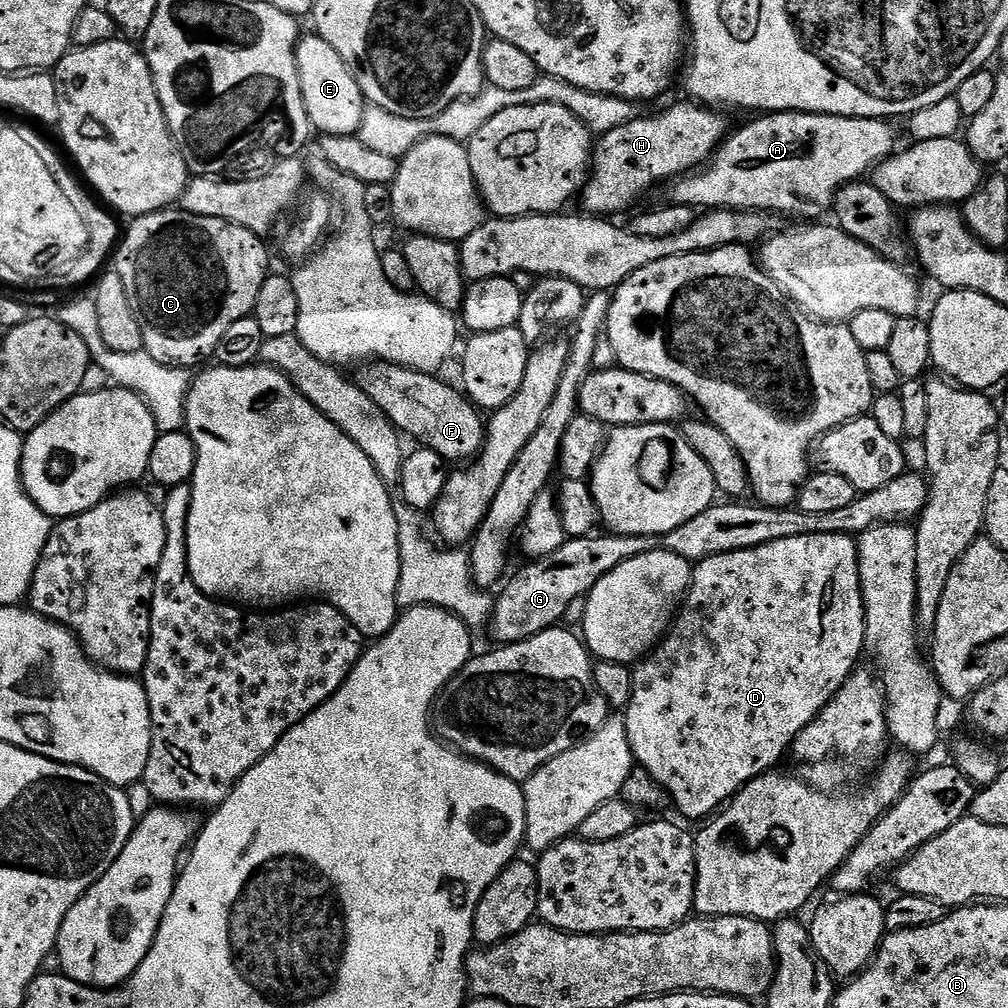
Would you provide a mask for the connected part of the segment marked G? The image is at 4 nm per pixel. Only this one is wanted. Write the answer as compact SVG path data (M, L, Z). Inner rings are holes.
M899 476L890 482L890 486L857 495L850 506L842 506L842 510L830 510L830 514L806 514L796 506L766 508L756 502L716 502L712 507L702 510L698 518L690 518L690 522L678 526L678 530L670 530L665 536L593 534L565 539L563 546L554 550L554 554L525 563L525 568L499 589L500 596L498 592L492 609L490 633L497 640L495 643L503 646L517 644L537 636L539 632L545 632L547 628L557 627L563 621L560 619L571 610L572 603L575 600L583 601L592 587L606 574L610 574L610 570L647 552L669 552L689 562L699 562L714 554L746 550L766 542L778 542L782 538L802 538L814 534L844 534L856 538L861 532L875 528L878 524L915 521L927 507L930 493L925 477L921 476Z

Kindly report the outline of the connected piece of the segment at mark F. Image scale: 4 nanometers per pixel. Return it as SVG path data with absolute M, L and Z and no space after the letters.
M368 362L360 370L355 383L385 412L397 432L413 436L417 445L434 450L445 462L468 462L479 456L486 439L486 420L459 387L451 388L439 375L397 364Z

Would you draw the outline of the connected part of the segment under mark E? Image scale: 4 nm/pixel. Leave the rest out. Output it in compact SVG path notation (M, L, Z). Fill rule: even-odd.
M305 35L296 45L298 74L302 82L302 98L313 129L325 136L356 136L360 131L366 101L356 81L356 73L342 62L338 50L322 37Z

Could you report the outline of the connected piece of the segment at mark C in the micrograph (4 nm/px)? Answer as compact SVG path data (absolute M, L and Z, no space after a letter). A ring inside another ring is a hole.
M183 210L151 212L135 217L129 224L132 225L128 233L123 233L114 252L114 271L126 285L130 310L134 310L134 318L138 318L138 326L142 329L144 351L158 358L158 362L189 370L195 369L195 364L211 361L227 328L238 322L238 318L246 318L256 311L258 290L262 290L262 282L270 275L265 241L222 218L199 216Z

